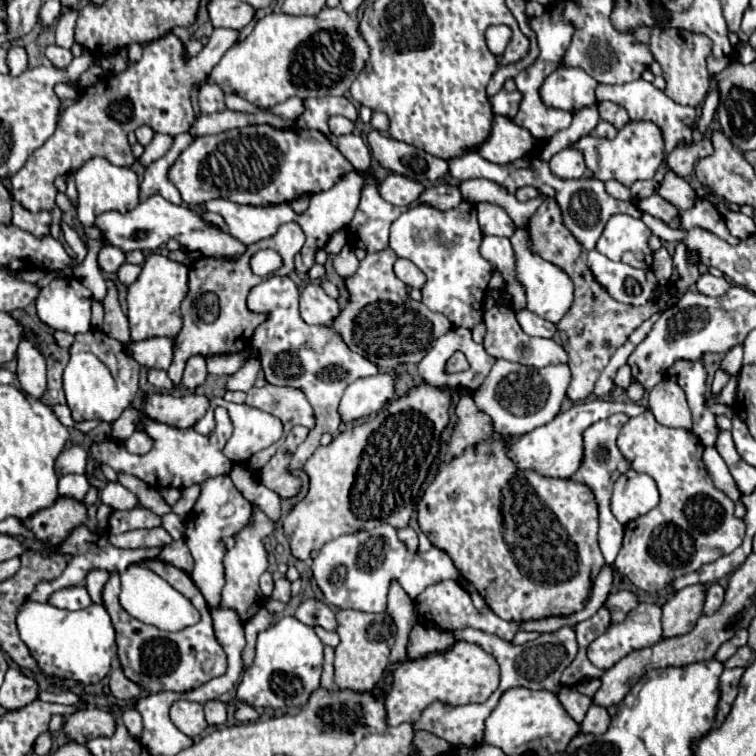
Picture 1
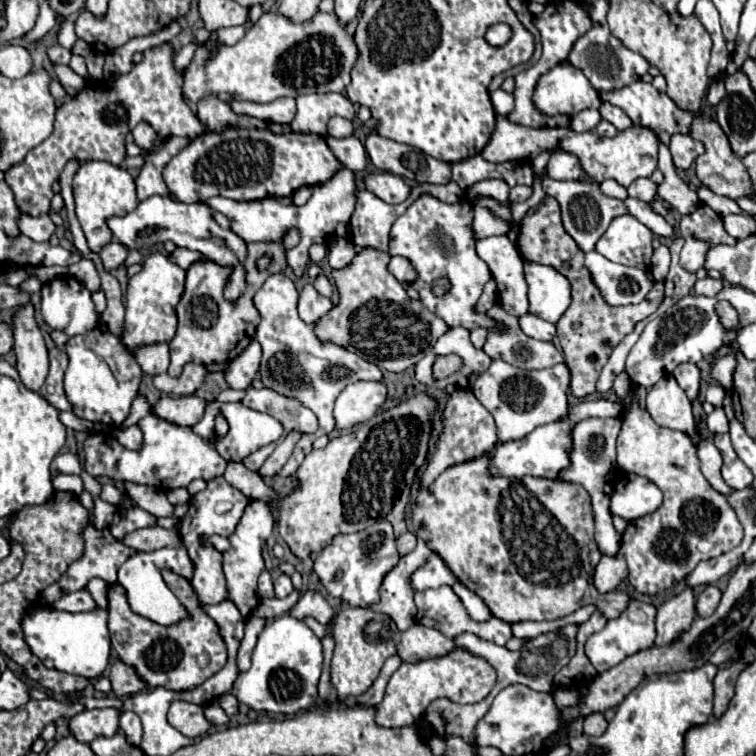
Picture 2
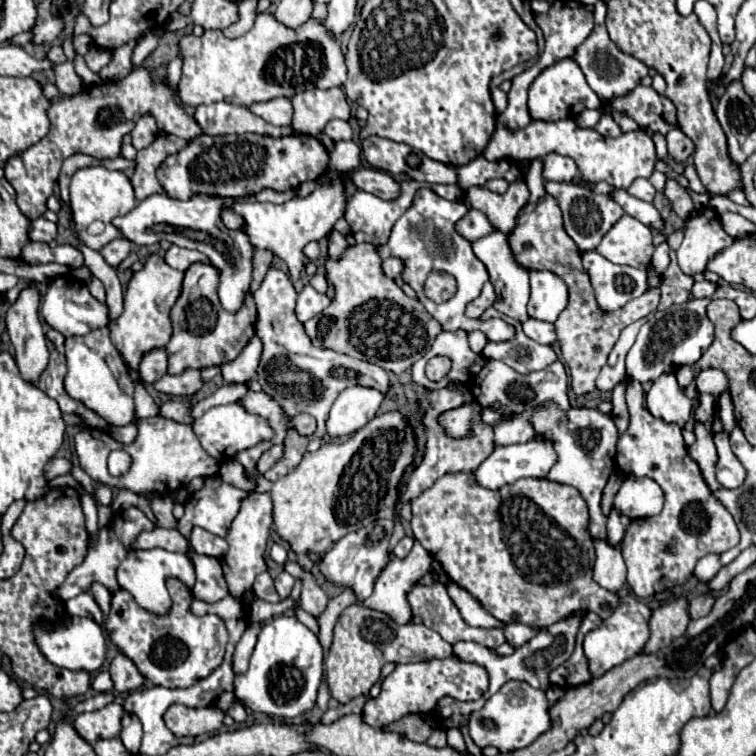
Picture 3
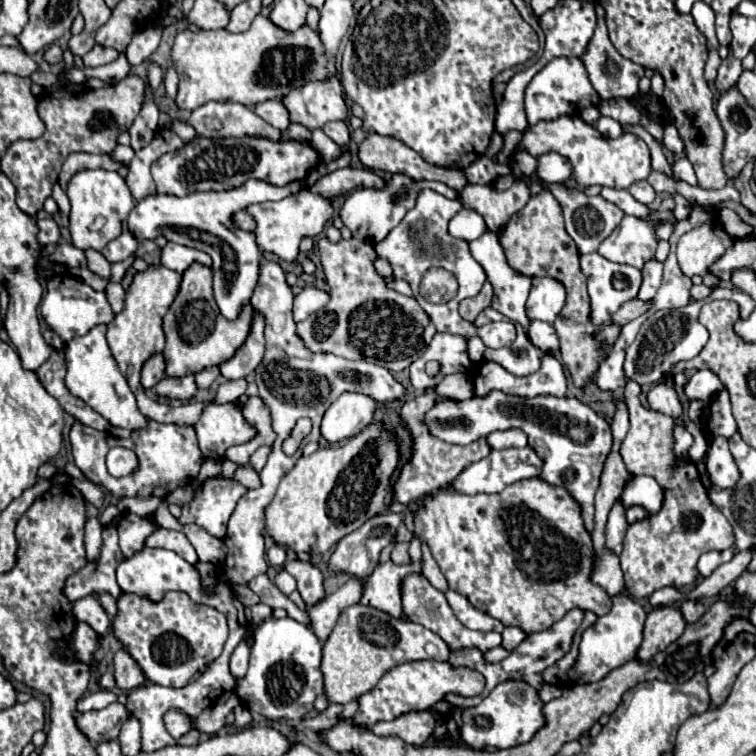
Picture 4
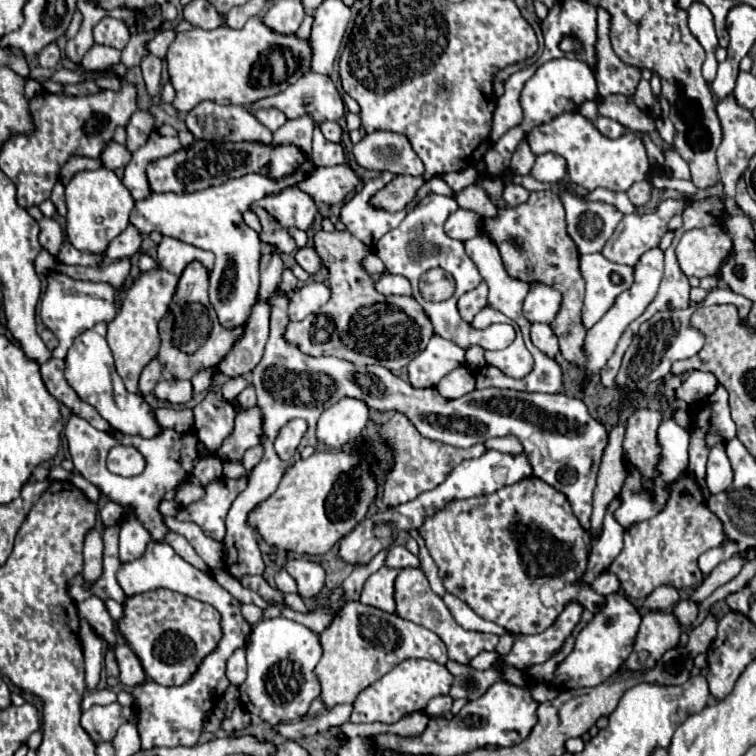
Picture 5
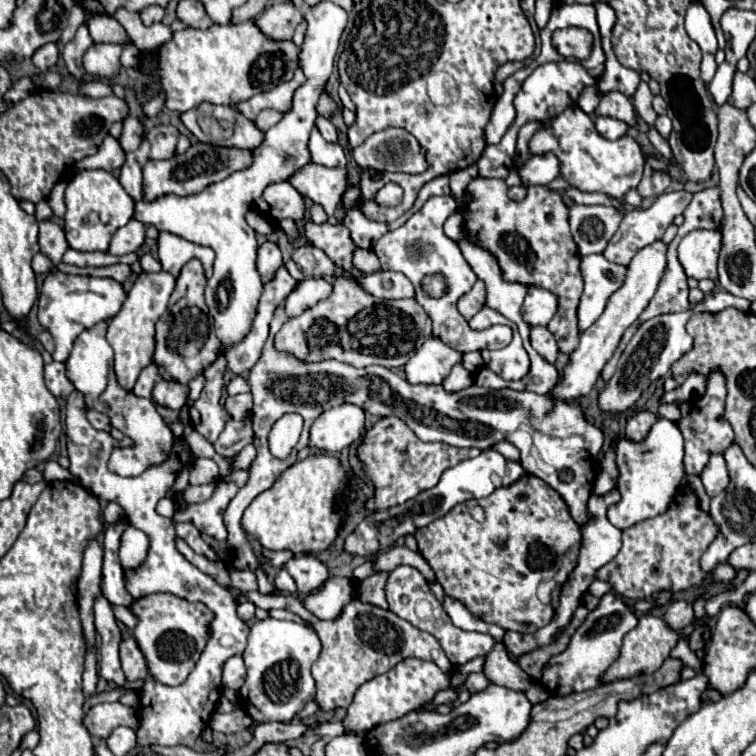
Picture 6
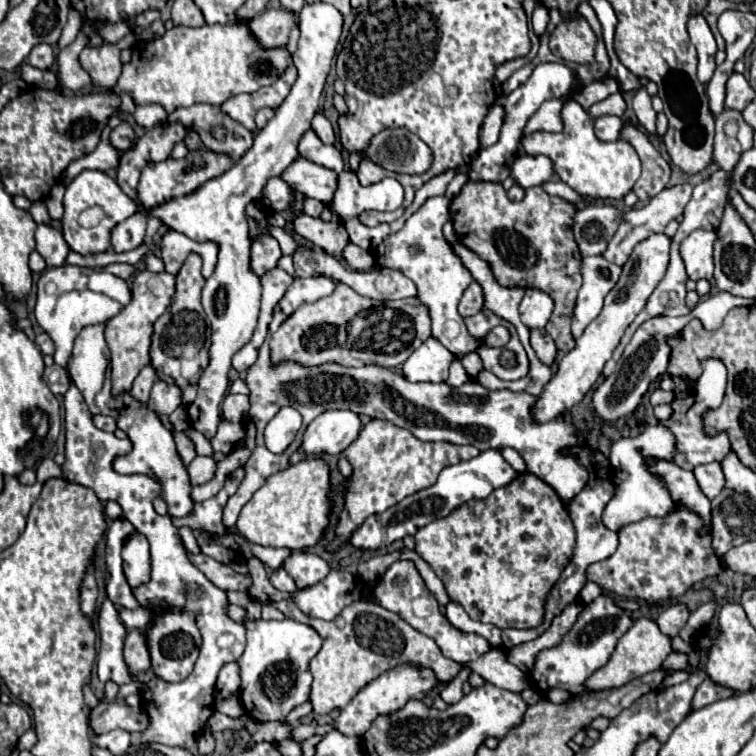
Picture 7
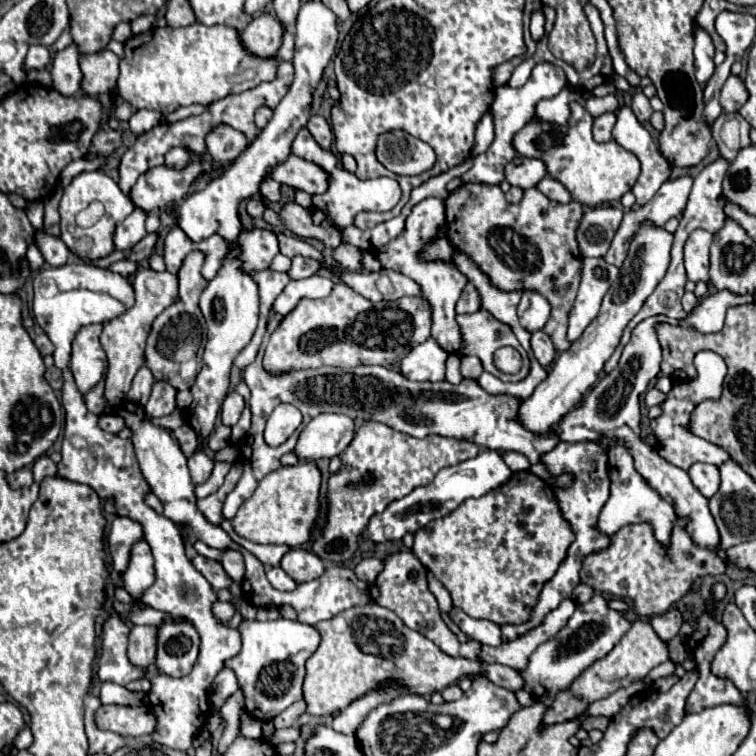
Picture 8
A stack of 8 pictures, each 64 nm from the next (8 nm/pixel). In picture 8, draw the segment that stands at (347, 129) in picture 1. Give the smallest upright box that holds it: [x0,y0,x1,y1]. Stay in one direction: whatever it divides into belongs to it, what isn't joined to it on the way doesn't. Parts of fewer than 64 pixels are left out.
[306,114,334,148]

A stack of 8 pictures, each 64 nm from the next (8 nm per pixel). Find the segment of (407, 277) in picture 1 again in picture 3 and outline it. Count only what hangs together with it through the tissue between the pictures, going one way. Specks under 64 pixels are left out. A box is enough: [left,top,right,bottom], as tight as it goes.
[382,258,404,280]

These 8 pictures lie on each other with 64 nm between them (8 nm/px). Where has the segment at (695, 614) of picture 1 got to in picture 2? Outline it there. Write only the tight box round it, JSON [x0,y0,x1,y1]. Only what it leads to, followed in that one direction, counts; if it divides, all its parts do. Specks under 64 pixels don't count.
[656,588,696,646]

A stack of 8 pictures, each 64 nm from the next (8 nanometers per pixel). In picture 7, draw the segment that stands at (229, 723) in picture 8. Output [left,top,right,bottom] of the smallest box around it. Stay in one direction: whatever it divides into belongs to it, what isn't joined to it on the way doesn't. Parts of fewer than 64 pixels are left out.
[216,694,244,718]

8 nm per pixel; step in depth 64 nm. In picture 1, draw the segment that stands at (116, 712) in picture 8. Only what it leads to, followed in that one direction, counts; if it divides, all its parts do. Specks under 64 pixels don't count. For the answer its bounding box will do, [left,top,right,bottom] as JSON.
[64,708,116,744]

